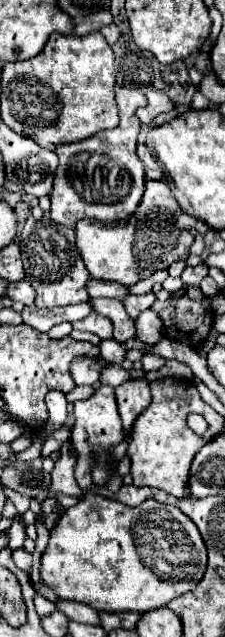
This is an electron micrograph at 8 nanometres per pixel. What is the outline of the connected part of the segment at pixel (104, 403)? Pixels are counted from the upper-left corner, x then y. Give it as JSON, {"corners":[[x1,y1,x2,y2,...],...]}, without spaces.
{"corners":[[101,385,89,399,75,401,75,427,71,431,71,441,77,449,77,467,75,477,81,489,91,489,91,471,95,465,95,457,101,451,107,451,107,447,115,447,125,439,125,431,121,425,121,417,117,413,117,401,115,401,115,389]]}

